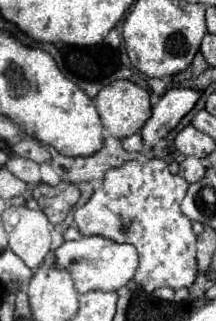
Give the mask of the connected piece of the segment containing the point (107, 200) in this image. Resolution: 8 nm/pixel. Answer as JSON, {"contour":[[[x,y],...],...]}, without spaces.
{"contour":[[[150,159],[146,163],[128,161],[106,173],[104,187],[94,191],[88,203],[76,209],[74,221],[82,235],[102,235],[118,243],[132,243],[140,255],[134,281],[146,293],[158,287],[190,287],[198,269],[192,221],[180,211],[186,189],[188,183],[180,175],[172,175],[168,163],[162,159]]]}

